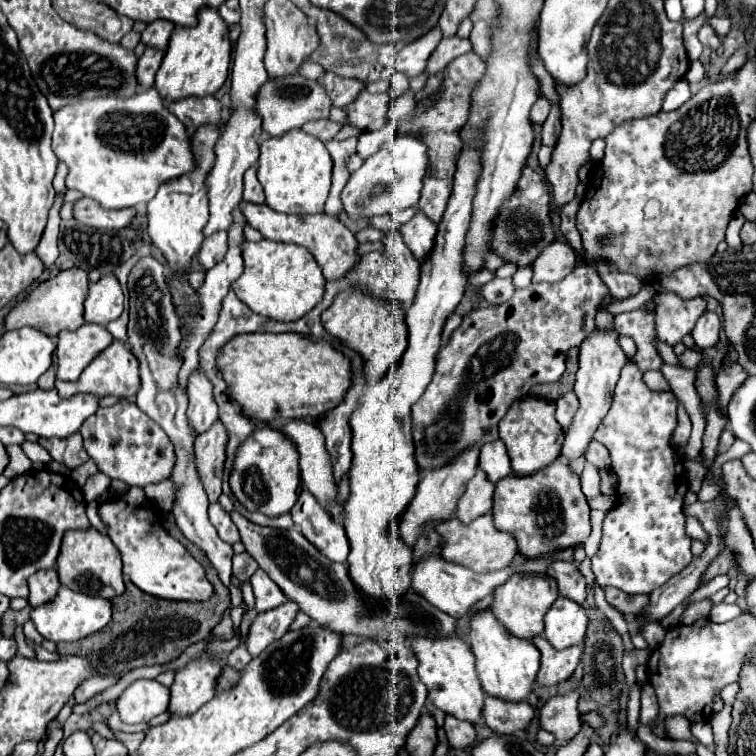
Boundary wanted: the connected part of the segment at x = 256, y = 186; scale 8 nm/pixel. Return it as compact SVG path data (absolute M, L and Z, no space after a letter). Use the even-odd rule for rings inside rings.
M248 170L244 174L244 202L264 204L264 190L256 178L256 170Z

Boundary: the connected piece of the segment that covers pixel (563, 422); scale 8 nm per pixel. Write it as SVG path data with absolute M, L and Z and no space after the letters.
M566 392L562 398L556 400L556 406L558 406L558 410L556 410L556 420L558 420L558 424L560 424L564 430L568 430L568 426L572 424L572 418L574 418L578 406L580 406L576 394L574 394L574 392Z

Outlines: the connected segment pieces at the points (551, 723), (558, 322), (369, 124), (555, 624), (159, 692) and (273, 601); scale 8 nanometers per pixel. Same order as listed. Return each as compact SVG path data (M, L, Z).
M574 690L572 694L566 694L566 696L554 696L554 698L550 698L542 708L540 708L540 726L544 728L544 730L548 730L548 732L552 732L554 736L556 736L556 740L572 740L576 734L578 734L578 730L580 730L580 712L578 712L578 708L576 708L576 704L578 704L578 690Z
M582 264L582 266L576 266L562 282L556 282L556 284L530 284L528 288L522 288L522 290L516 290L516 294L500 304L500 306L480 306L480 308L474 308L470 310L462 324L454 330L450 342L446 348L440 350L438 358L436 358L436 372L434 372L434 378L432 382L428 384L426 392L422 394L422 398L412 406L412 422L414 422L414 428L412 428L412 436L414 436L414 446L416 446L416 462L420 466L420 470L428 470L428 468L436 468L436 466L444 466L448 464L448 460L456 458L456 454L460 454L466 446L470 444L486 444L486 442L492 442L498 438L498 422L504 418L508 406L514 402L514 400L520 400L524 396L528 396L530 388L534 384L540 384L540 382L556 382L562 372L564 372L564 362L566 362L566 354L570 348L574 346L580 346L582 340L588 336L588 332L594 330L594 314L596 314L596 306L604 300L604 298L614 298L608 290L608 286L596 276L596 270L588 264Z
M364 90L364 94L360 94L360 100L356 100L346 110L350 126L356 126L358 130L384 128L388 124L390 104L392 104L392 98L388 94L370 94Z
M560 596L548 610L544 628L544 638L556 648L564 650L576 646L584 640L584 630L588 624L586 612L580 604L572 602L570 598Z
M140 678L132 682L116 700L116 710L124 724L150 722L154 716L168 710L170 688L158 680Z
M256 570L252 576L252 588L254 588L254 598L256 598L256 612L268 612L272 608L282 606L288 598L280 594L280 588L264 574L264 570Z

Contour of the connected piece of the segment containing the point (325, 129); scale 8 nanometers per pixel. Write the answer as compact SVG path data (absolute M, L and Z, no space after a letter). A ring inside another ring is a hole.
M316 120L316 122L308 122L302 130L306 134L316 136L322 142L328 142L328 140L332 140L342 130L342 124L332 122L332 120Z

